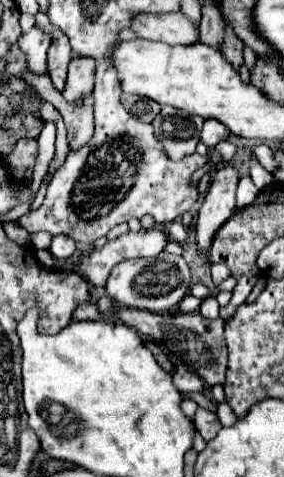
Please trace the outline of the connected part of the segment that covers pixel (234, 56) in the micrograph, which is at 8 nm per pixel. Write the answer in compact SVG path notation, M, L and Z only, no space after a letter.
M226 26L226 38L224 38L222 54L224 54L224 58L226 58L228 62L232 62L234 70L240 70L240 66L244 64L242 52L244 52L244 44L240 42L240 38L236 38L236 36L234 36L232 26Z

